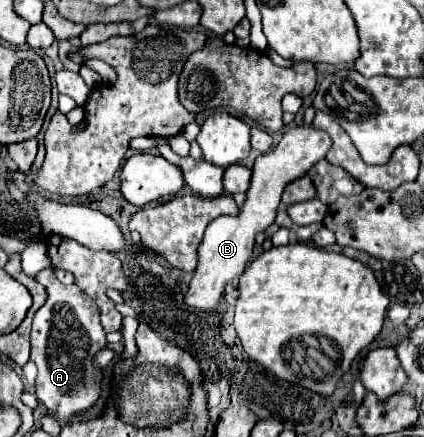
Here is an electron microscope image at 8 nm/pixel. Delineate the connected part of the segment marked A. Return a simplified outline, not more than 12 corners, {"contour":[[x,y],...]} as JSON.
{"contour":[[37,274],[35,394],[57,420],[93,408],[107,346],[99,306]]}

